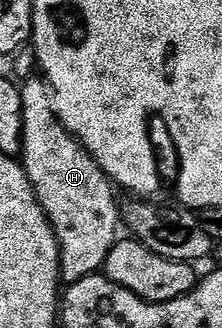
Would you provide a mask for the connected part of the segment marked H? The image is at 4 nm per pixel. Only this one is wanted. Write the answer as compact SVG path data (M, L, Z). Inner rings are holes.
M31 79L22 81L21 91L23 93L23 151L21 153L21 163L25 170L25 174L29 178L29 182L33 186L37 202L43 207L43 213L47 215L47 220L51 224L51 228L54 230L55 237L59 243L59 274L62 283L70 286L76 284L81 278L96 275L96 273L102 269L104 262L107 261L109 250L115 243L117 243L117 235L115 236L115 231L118 230L119 224L121 228L121 208L119 212L118 206L115 205L116 189L113 187L111 181L108 180L107 175L97 166L97 162L94 158L83 149L83 145L63 127L63 121L59 119L54 103L49 106L41 106L41 100L39 100L37 108L31 110Z

